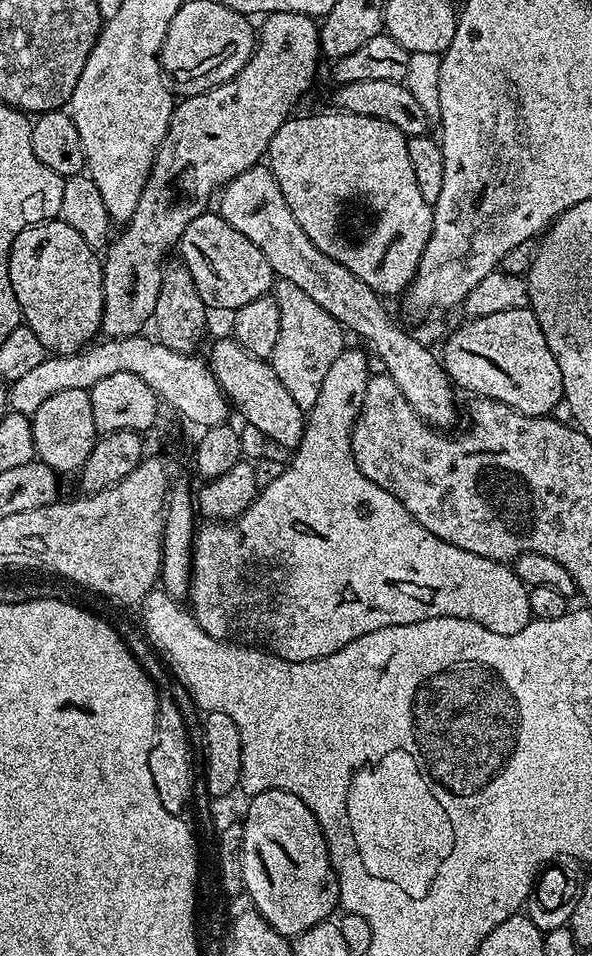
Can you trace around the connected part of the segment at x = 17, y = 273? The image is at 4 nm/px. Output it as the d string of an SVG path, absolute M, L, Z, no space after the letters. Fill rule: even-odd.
M57 218L45 220L43 224L33 224L31 228L22 230L22 234L18 234L18 238L14 238L12 243L8 269L10 270L10 286L14 286L14 298L18 298L18 306L20 307L23 323L28 324L30 330L34 330L34 334L38 334L42 346L46 346L49 353L69 356L72 353L79 352L81 349L88 348L97 339L100 332L102 314L104 313L104 266L97 249L91 248L86 242L86 238L82 238L82 234L78 234L78 230L74 230L74 226L70 226L63 218Z

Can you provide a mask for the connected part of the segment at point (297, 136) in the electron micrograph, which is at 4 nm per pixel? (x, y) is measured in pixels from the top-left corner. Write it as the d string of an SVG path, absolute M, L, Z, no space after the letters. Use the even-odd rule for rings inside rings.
M331 111L317 116L296 114L288 119L270 142L267 163L282 190L282 198L286 198L286 206L290 206L298 226L306 230L310 242L314 242L322 254L346 266L350 274L362 278L362 282L381 297L399 297L416 277L422 252L430 242L433 205L428 204L418 190L418 181L410 166L408 137L390 126L390 122Z

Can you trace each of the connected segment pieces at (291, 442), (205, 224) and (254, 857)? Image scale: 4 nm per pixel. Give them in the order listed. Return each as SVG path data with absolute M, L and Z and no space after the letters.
M235 338L220 340L212 348L212 357L207 357L213 378L220 384L221 390L234 405L235 411L241 412L243 419L249 424L258 426L271 443L280 444L285 450L295 450L304 437L306 412L290 398L286 386L274 374L268 360L259 360L251 356Z
M215 211L203 212L186 226L178 252L184 255L181 256L182 262L190 270L190 278L194 278L194 286L209 309L235 310L273 291L274 273L270 262L266 262L266 254L262 254L250 238L234 230L234 226L227 224Z
M271 788L247 801L248 813L242 819L244 841L242 842L242 874L244 892L252 899L251 907L289 938L301 936L310 926L329 919L332 911L341 903L336 874L328 857L328 843L306 802L286 790Z

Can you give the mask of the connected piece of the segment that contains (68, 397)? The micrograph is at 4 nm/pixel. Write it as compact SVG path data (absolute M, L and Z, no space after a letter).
M86 389L63 390L48 398L30 416L36 456L40 463L49 464L57 474L72 471L75 473L92 452L92 445L97 439L98 433L92 425L92 407L88 393Z

